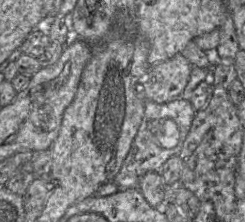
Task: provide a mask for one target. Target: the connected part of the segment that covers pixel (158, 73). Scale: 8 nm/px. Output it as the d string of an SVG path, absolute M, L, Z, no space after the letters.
M182 53L149 67L144 75L143 98L158 104L179 98L188 83L192 65Z

